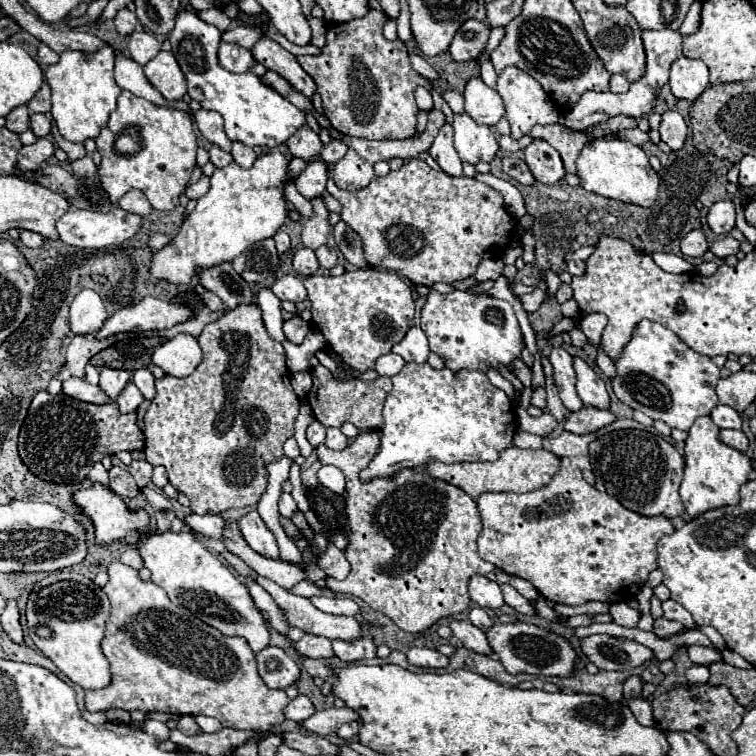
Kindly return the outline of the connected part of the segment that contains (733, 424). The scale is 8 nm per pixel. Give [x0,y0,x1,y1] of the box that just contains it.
[711,406,741,430]

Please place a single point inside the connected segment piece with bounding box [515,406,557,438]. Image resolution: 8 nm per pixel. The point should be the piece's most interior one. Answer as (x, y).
(543, 425)

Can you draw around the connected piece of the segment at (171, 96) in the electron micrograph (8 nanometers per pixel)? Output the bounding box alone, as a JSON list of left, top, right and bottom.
[145,52,187,100]

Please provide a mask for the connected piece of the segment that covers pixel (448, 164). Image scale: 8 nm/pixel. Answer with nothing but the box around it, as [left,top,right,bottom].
[429,124,463,176]

